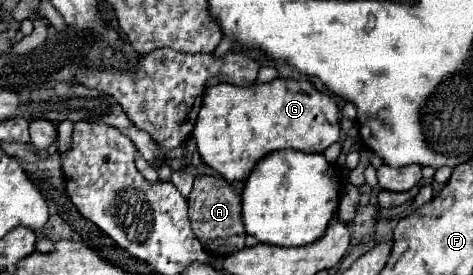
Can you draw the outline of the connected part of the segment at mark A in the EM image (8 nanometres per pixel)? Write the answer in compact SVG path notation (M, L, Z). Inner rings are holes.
M196 176L194 188L188 196L188 216L192 222L194 236L202 242L208 254L226 258L244 248L246 230L240 218L240 198L238 190L228 184L222 176Z

